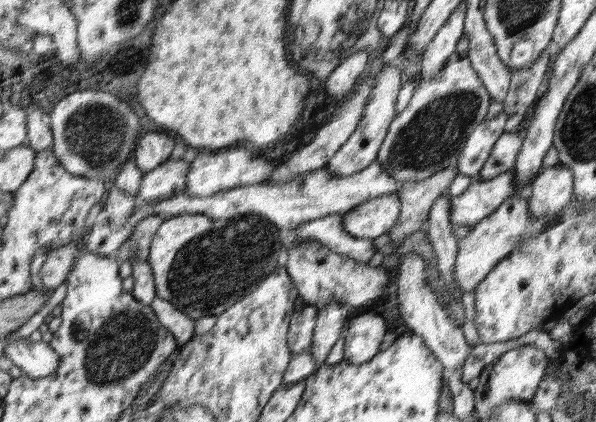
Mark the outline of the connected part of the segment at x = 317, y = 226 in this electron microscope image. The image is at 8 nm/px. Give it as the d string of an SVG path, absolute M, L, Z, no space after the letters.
M342 214L326 215L303 223L293 230L284 232L283 238L286 249L297 242L315 240L319 245L329 248L332 252L365 263L368 263L376 252L374 238L358 238L345 231Z

